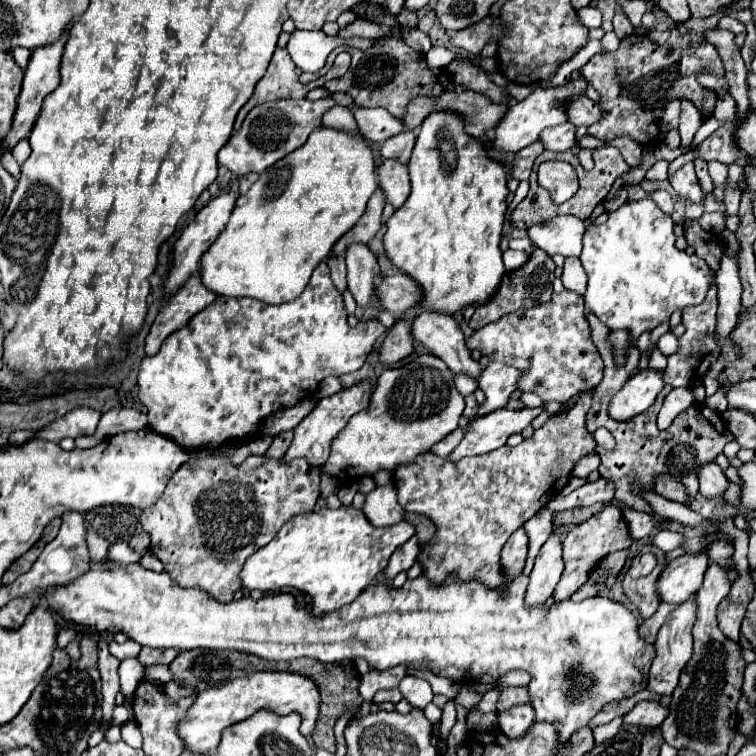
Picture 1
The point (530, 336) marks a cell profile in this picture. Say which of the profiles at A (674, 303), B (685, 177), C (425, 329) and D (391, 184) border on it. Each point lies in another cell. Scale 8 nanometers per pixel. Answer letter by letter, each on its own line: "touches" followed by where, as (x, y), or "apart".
A: touches (583, 304)
B: apart
C: touches (467, 346)
D: apart

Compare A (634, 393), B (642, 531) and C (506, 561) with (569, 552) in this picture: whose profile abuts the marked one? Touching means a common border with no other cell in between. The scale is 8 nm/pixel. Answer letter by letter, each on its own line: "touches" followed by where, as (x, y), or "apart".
A: apart
B: touches (624, 519)
C: apart

